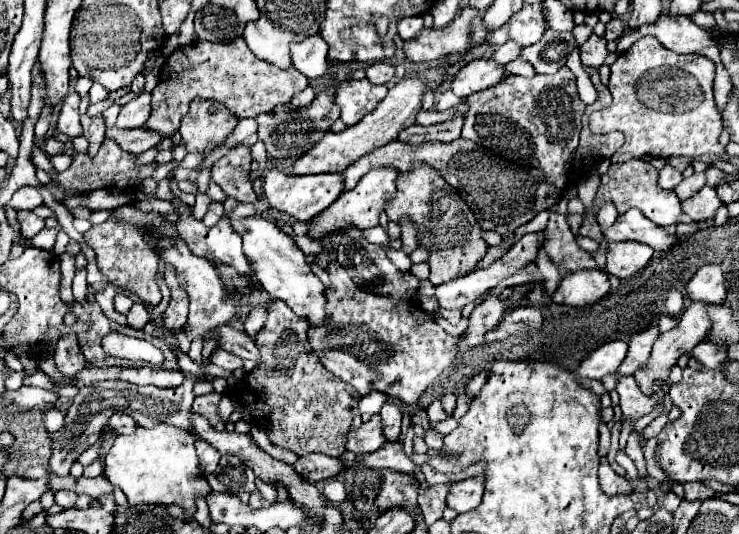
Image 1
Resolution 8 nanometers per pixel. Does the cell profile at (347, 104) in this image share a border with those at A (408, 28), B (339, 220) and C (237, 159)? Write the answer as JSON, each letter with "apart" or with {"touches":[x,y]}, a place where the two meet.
{"A":"apart","B":"apart","C":"apart"}

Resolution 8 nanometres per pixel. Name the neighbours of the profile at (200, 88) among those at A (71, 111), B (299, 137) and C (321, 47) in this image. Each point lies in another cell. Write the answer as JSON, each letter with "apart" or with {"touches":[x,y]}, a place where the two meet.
{"A":"apart","B":{"touches":[272,109]},"C":{"touches":[300,72]}}

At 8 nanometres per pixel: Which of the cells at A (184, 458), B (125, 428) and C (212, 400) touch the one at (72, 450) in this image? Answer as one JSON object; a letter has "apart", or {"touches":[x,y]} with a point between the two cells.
{"A":{"touches":[168,424]},"B":{"touches":[108,420]},"C":{"touches":[192,404]}}

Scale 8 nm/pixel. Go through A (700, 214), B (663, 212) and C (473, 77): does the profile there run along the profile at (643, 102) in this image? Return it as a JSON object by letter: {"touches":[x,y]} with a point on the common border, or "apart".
{"A":"apart","B":{"touches":[627,160]},"C":"apart"}

